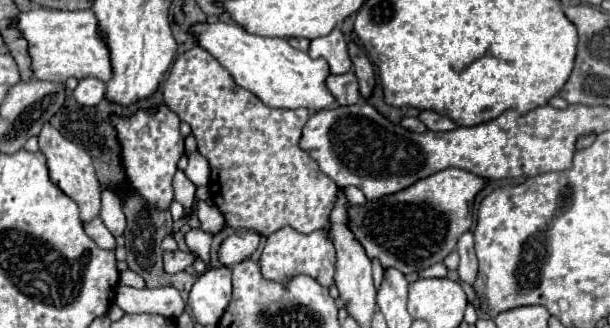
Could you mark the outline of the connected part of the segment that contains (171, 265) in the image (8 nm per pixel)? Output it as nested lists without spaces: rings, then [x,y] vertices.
[[[175,250],[175,252],[165,252],[163,260],[165,260],[167,272],[173,274],[173,272],[181,272],[181,270],[185,270],[187,266],[191,266],[191,264],[197,260],[197,254]]]

